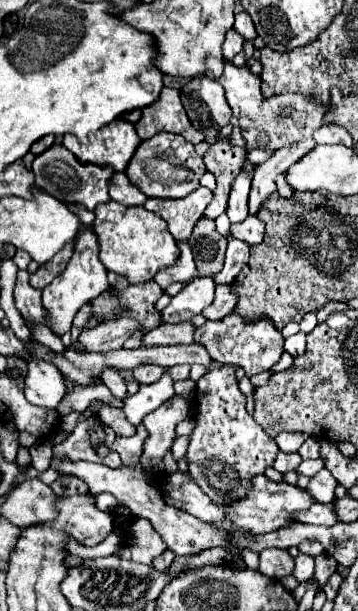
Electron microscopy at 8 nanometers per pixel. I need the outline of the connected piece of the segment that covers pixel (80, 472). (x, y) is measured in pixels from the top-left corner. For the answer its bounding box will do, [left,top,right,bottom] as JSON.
[49,456,259,570]

